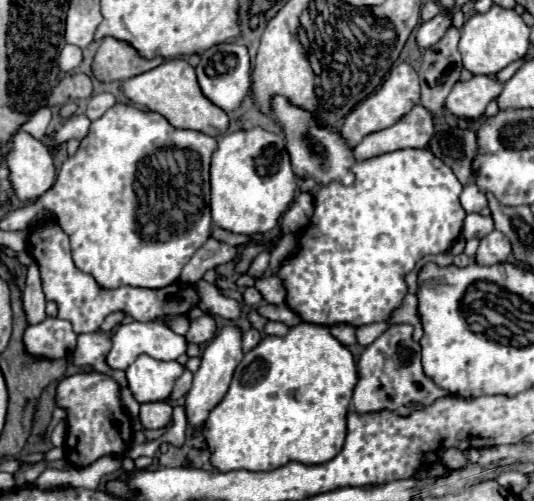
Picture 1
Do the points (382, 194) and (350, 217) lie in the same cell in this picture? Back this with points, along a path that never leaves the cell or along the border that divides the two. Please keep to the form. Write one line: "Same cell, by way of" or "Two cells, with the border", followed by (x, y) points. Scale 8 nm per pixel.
Same cell, by way of (354, 210)

